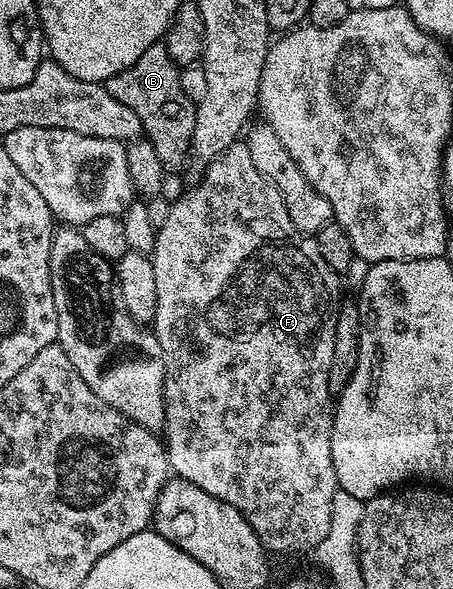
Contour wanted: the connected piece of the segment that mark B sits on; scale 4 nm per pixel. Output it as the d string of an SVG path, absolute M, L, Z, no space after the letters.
M163 41L154 43L130 68L122 68L106 83L110 96L118 100L118 104L126 104L138 116L147 141L156 143L157 147L176 146L176 158L180 164L187 163L188 149L194 136L194 120L196 119L196 103L187 98L180 79L181 67L177 66Z

